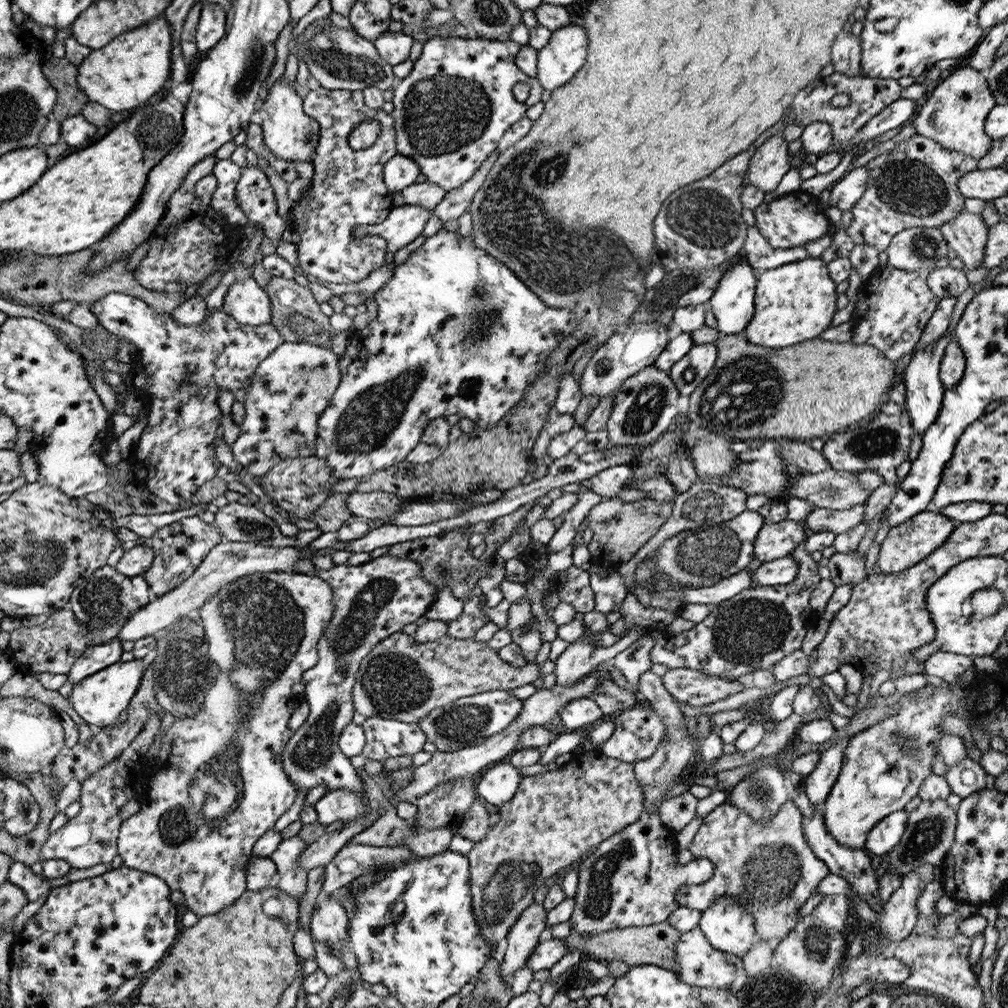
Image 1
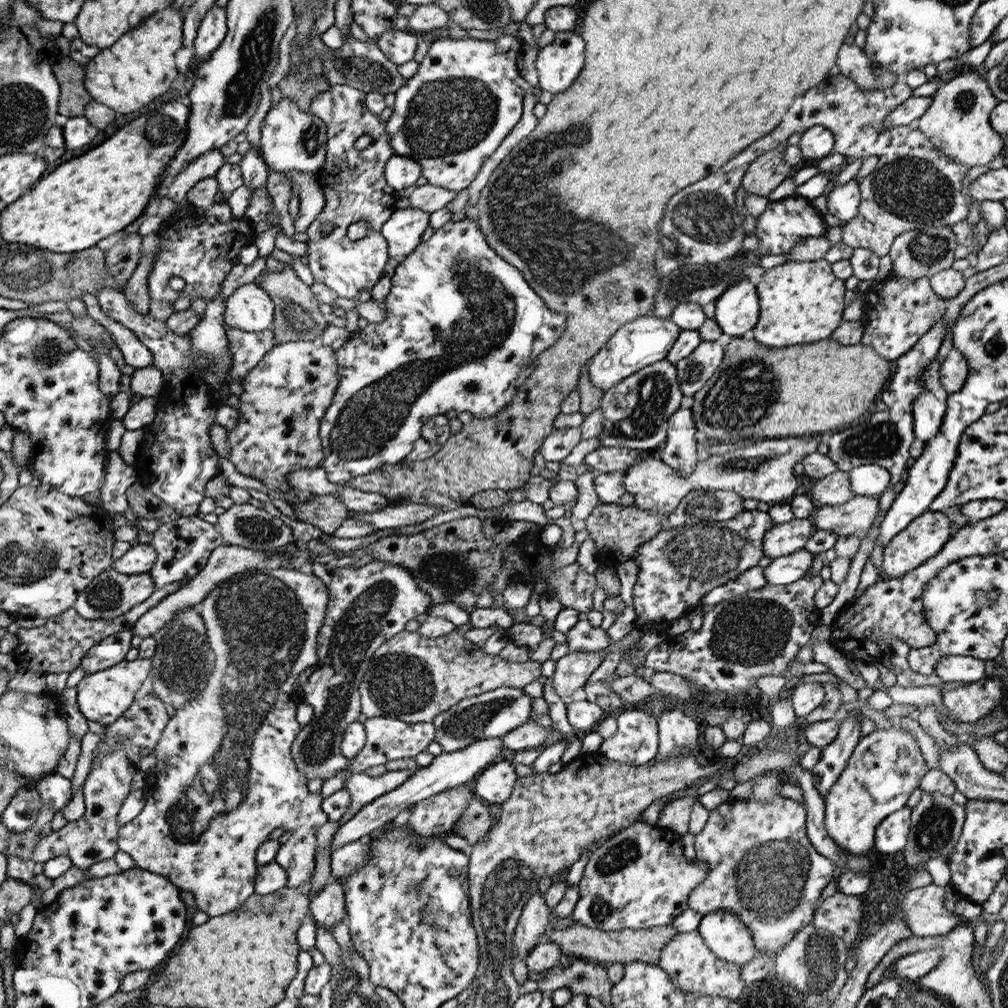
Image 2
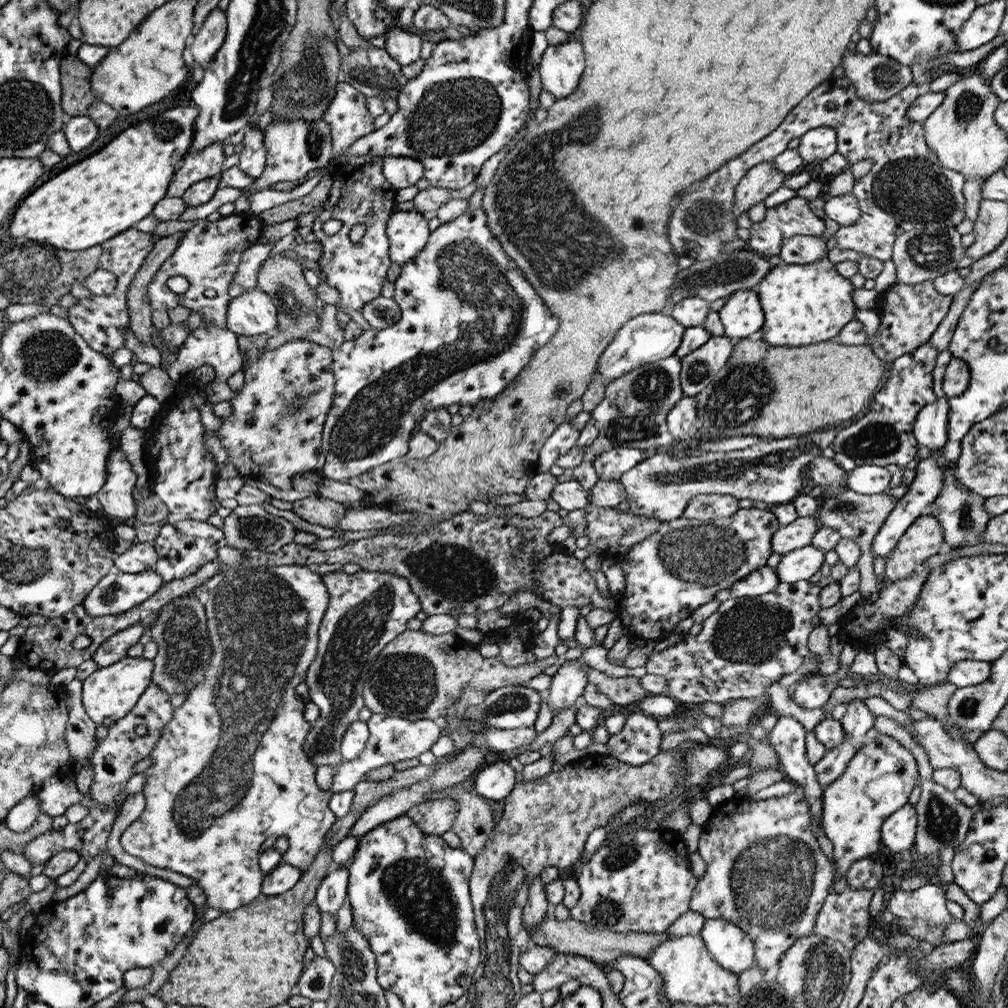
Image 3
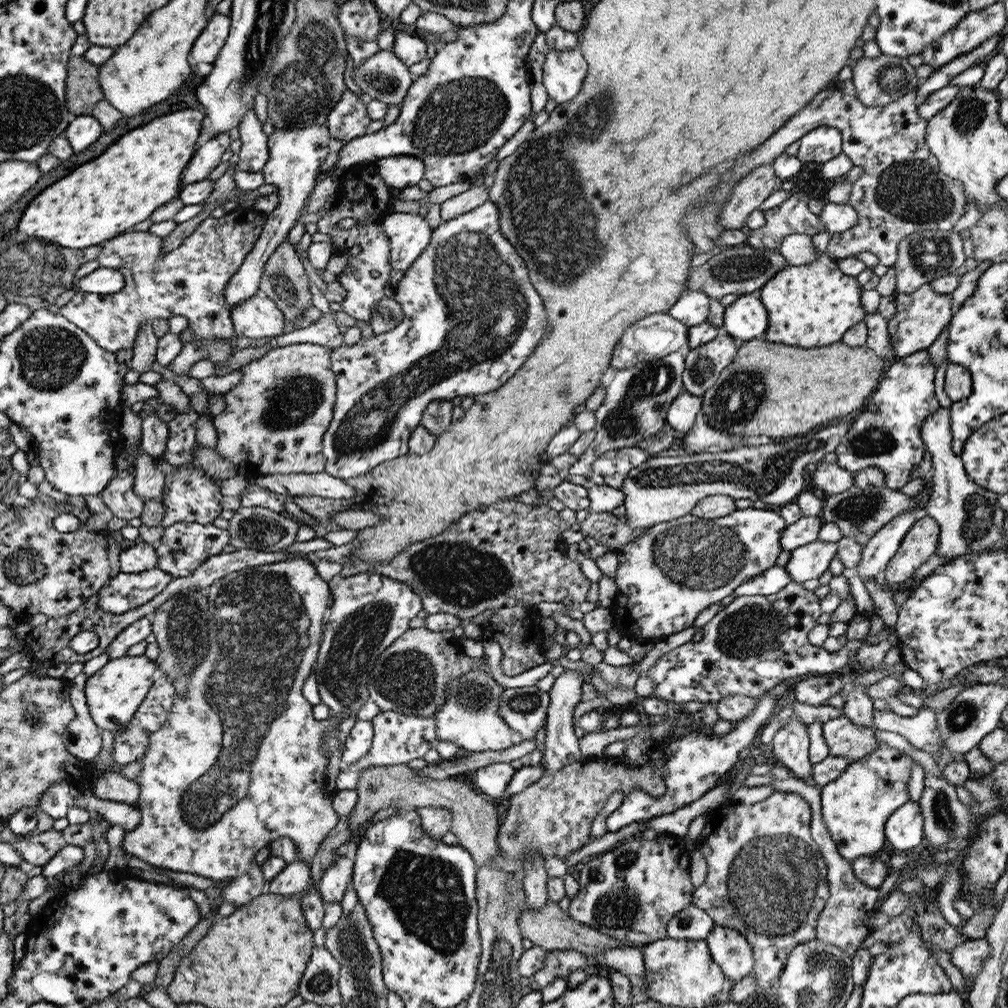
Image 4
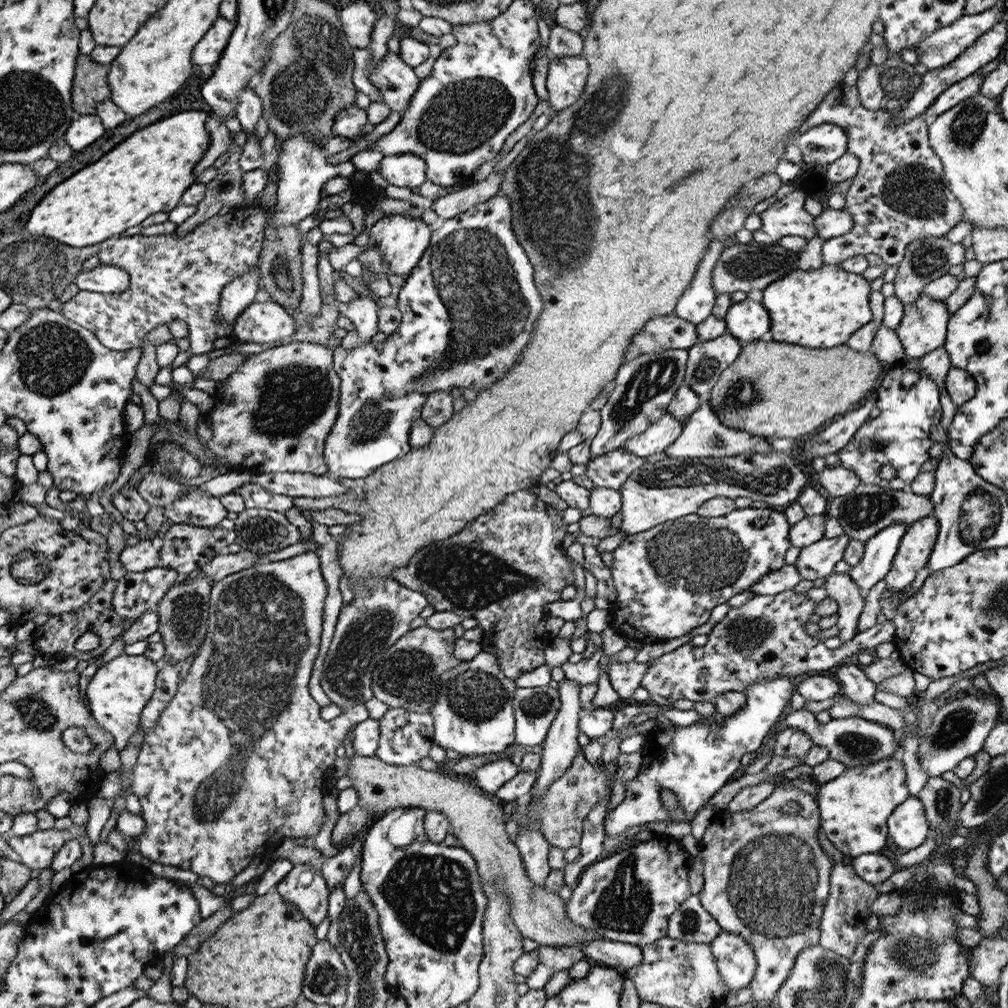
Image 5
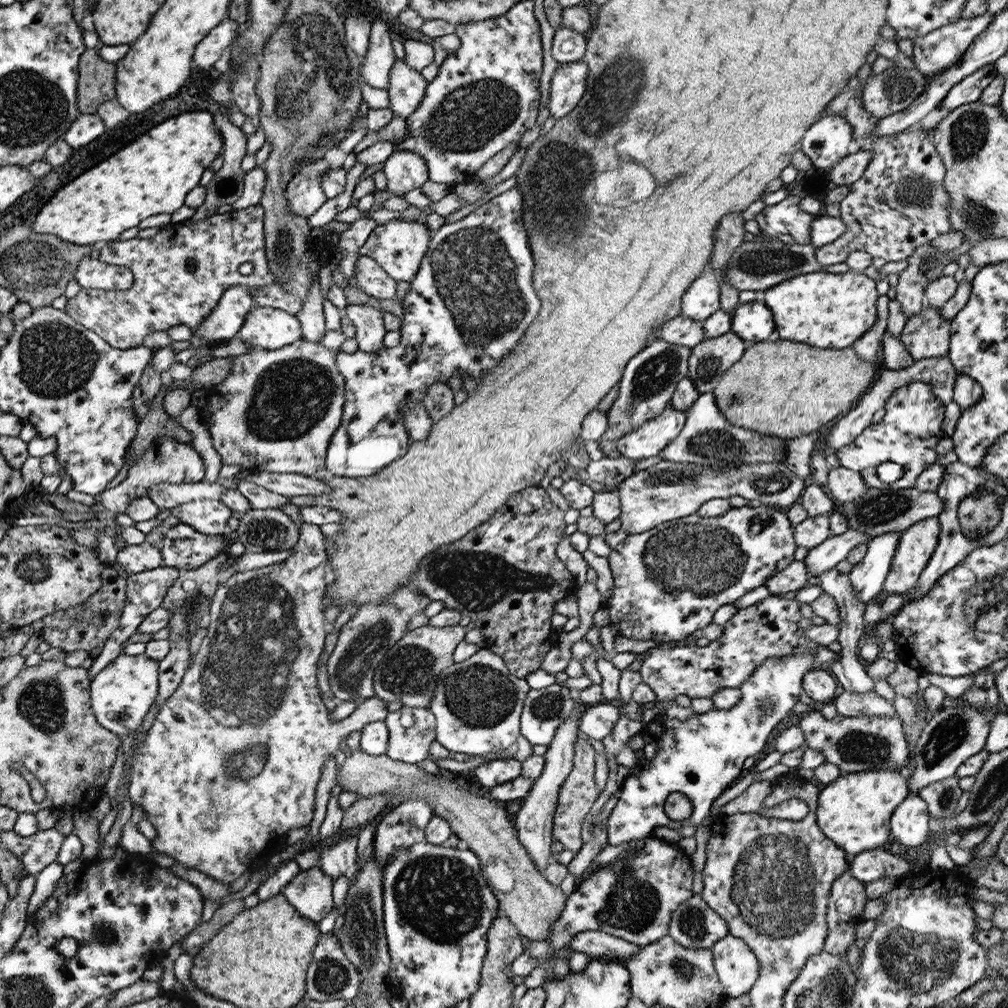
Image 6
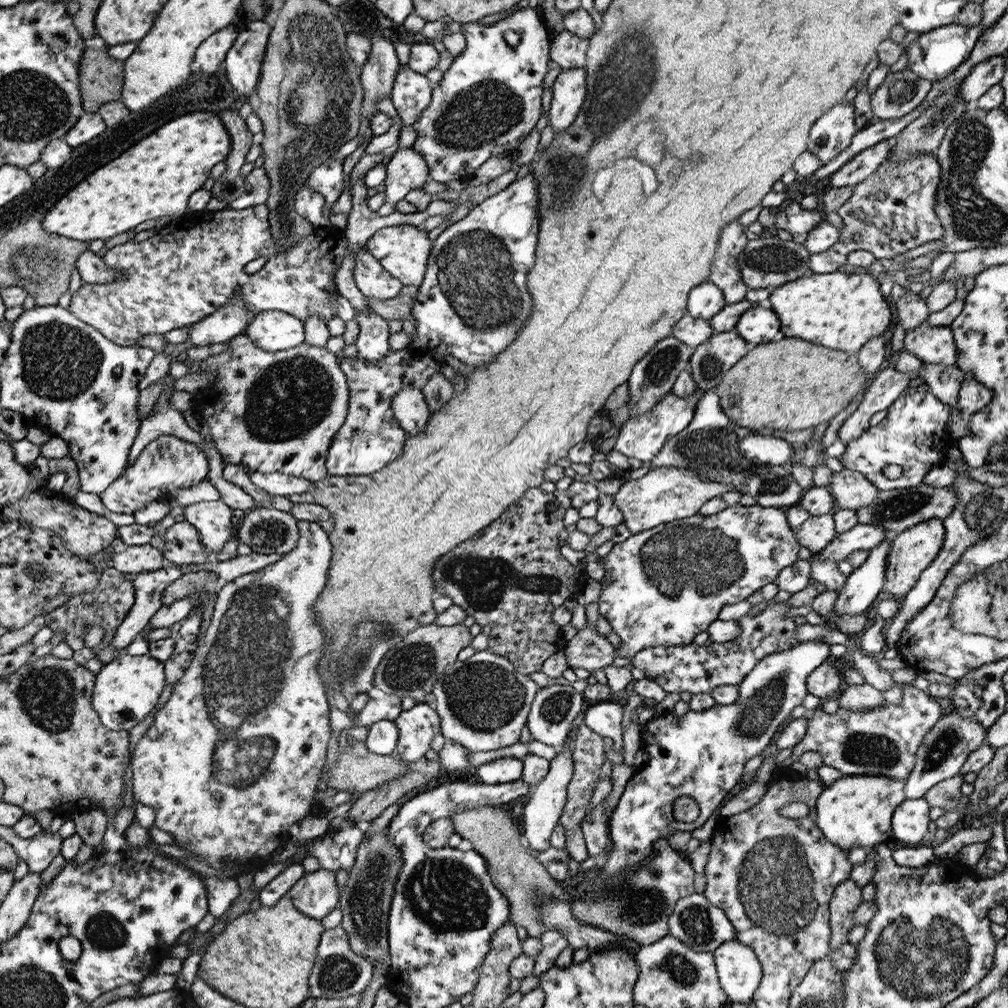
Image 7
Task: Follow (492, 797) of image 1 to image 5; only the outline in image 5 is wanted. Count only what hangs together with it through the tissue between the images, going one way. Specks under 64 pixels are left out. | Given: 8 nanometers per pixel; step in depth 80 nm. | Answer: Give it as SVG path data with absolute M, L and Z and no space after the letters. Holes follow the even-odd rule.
M510 758L498 759L494 762L486 763L474 771L474 778L478 786L487 792L488 796L497 794L497 790L504 786L510 779L515 778L520 768Z

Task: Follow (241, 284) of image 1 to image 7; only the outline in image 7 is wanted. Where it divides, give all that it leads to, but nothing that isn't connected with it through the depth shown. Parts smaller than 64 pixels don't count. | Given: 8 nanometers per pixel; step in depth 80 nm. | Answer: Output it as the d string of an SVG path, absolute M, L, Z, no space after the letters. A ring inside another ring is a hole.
M262 311L250 317L244 333L266 352L280 352L305 342L305 325L290 313Z

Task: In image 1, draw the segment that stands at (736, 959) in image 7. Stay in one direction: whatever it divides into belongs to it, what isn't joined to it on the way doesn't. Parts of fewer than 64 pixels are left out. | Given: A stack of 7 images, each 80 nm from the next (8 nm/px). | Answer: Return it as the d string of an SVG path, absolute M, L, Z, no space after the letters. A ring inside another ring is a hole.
M722 895L717 898L712 906L701 912L697 925L714 948L727 952L729 955L739 956L742 959L757 939L754 917L743 908L742 903L736 899L731 899L731 896Z

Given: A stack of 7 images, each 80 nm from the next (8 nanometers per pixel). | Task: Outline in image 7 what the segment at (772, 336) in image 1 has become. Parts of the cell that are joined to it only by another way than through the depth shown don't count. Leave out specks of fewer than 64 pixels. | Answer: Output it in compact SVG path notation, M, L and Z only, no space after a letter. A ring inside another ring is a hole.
M838 270L826 274L809 273L774 289L766 304L777 314L785 337L800 338L826 348L846 350L856 355L865 342L874 336L884 334L888 326L892 326L890 302L882 296L880 286L876 278L868 273L845 273Z

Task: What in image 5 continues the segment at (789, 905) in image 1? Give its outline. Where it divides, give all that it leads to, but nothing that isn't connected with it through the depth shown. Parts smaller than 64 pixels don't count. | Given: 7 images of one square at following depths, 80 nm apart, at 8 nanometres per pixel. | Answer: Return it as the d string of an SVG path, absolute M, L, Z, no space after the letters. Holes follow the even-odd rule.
M776 787L772 794L749 811L730 812L721 810L716 818L710 823L701 840L699 840L699 855L704 861L704 884L702 890L697 894L702 906L712 915L712 918L718 922L722 930L741 936L752 947L753 953L757 960L757 968L754 973L754 980L750 984L752 990L752 1003L756 1006L770 1007L772 1002L778 1001L779 990L784 986L784 982L788 980L792 968L794 968L795 956L804 948L819 943L820 938L820 921L821 916L829 897L830 875L833 860L827 852L823 851L820 843L817 841L816 833L820 827L819 810L816 798L808 792L804 792L794 787ZM788 802L797 802L800 810L797 813L784 814L781 808L784 808Z

